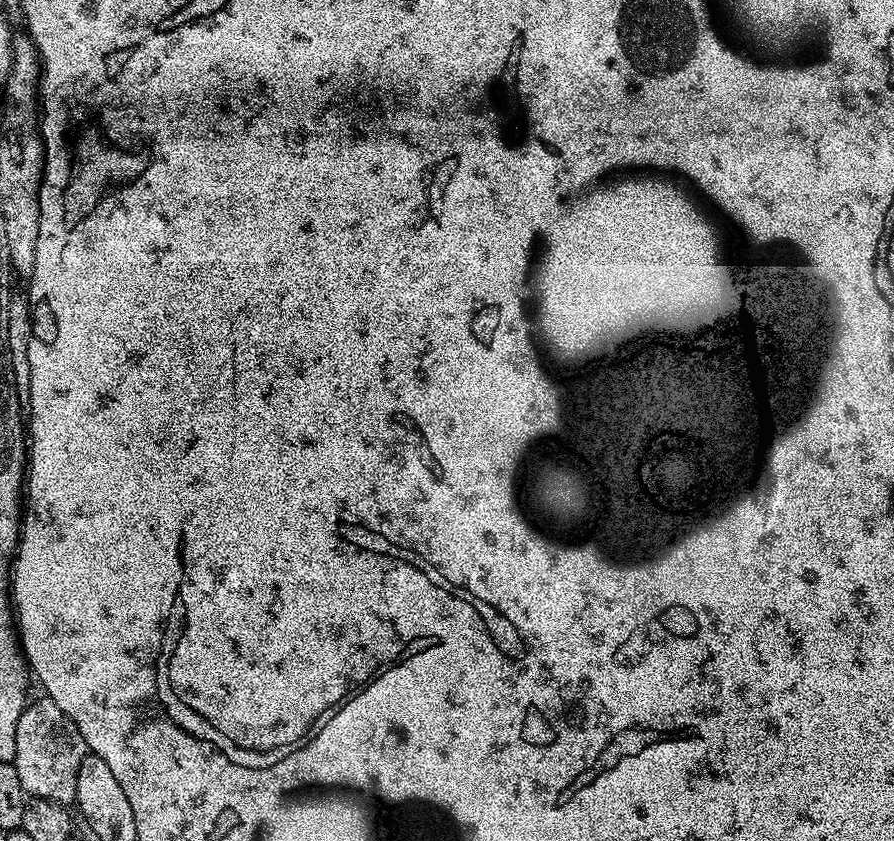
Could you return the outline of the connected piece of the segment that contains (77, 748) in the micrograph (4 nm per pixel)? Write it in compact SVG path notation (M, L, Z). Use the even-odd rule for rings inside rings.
M47 698L33 699L18 718L18 746L16 757L11 764L18 770L18 782L22 782L25 793L38 800L52 800L55 804L71 805L76 799L78 786L78 766L82 766L82 758L89 755L88 743L82 738L78 726L58 706Z

